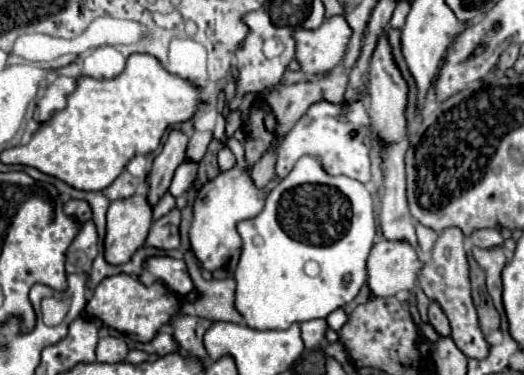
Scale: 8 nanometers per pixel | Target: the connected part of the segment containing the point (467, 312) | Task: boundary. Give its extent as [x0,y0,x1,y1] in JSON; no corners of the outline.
[418,228,488,358]

